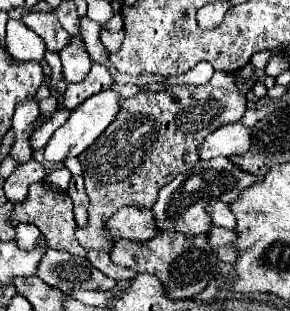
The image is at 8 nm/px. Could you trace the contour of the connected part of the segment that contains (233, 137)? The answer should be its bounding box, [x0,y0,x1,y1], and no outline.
[201,121,251,161]

